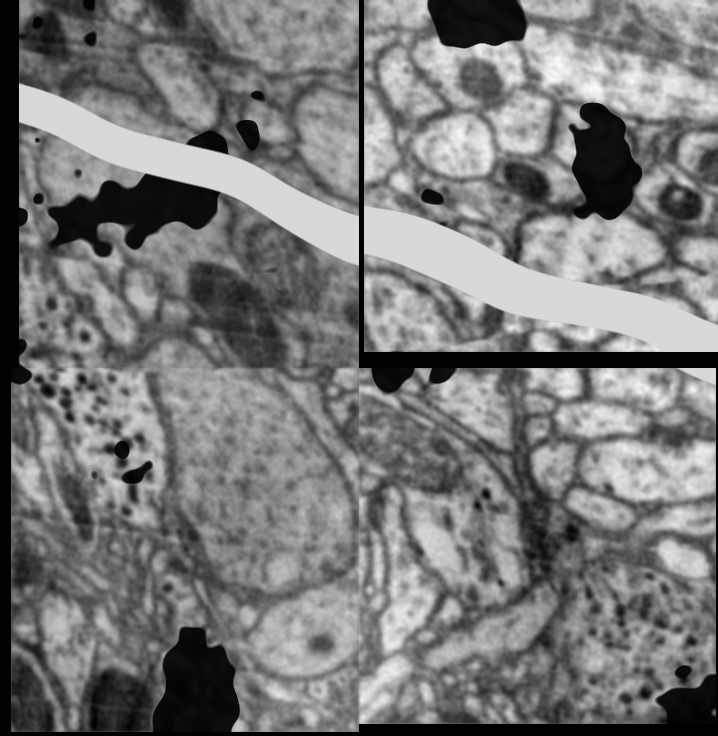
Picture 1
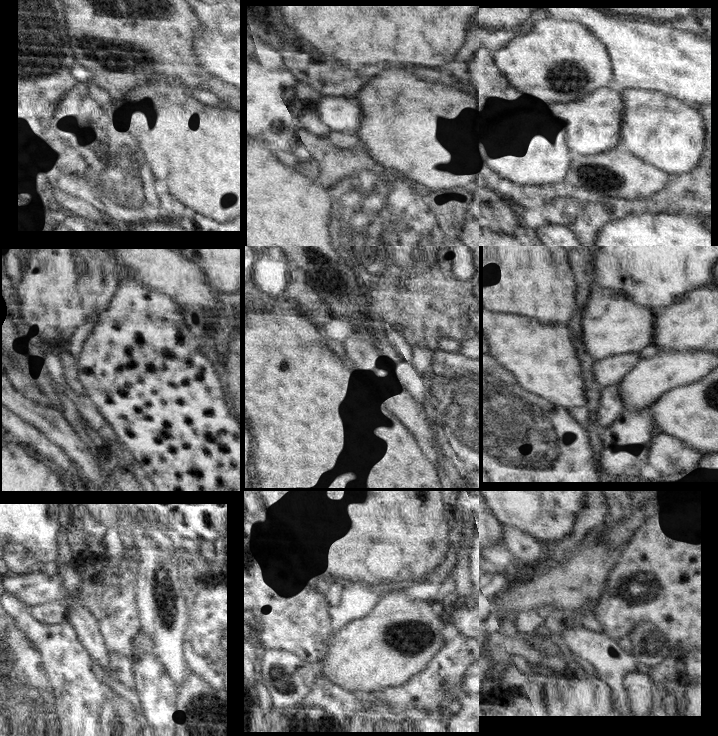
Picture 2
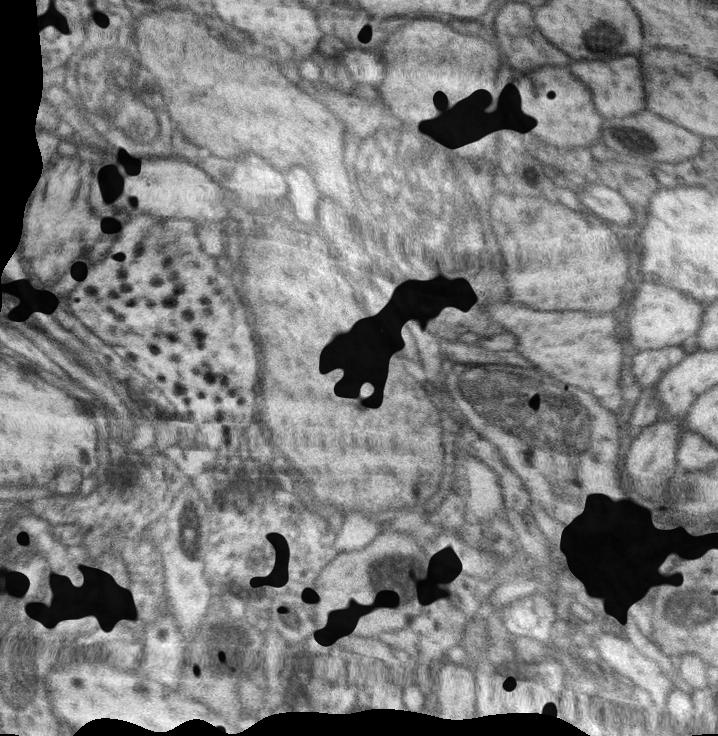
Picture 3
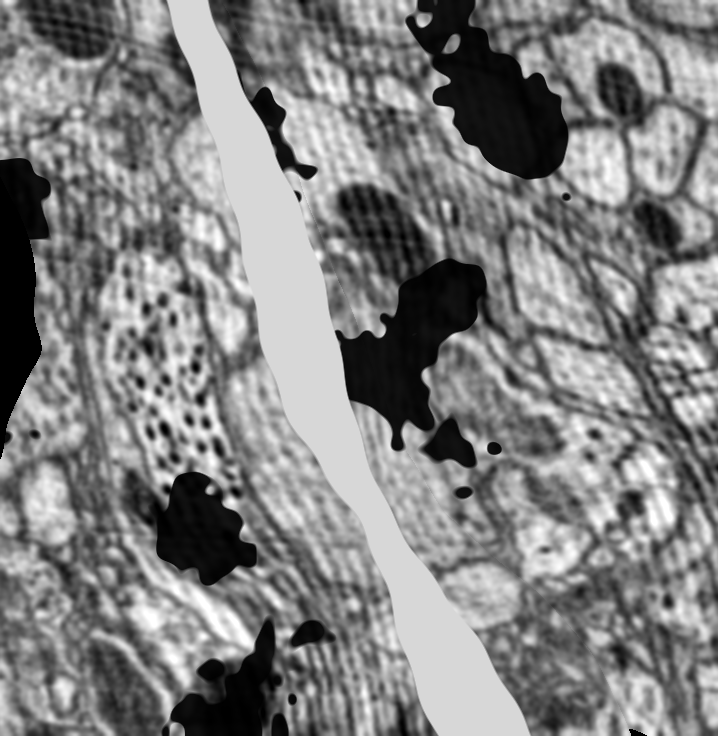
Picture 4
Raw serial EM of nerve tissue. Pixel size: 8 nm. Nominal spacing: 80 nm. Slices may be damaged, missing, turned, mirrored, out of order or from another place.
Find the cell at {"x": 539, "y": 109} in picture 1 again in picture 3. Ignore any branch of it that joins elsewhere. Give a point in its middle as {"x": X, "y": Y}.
{"x": 616, "y": 89}

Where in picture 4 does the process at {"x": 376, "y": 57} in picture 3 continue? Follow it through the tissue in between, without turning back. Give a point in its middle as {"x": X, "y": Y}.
{"x": 394, "y": 92}

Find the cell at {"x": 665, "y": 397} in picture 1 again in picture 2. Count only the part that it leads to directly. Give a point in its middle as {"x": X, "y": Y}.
{"x": 709, "y": 318}

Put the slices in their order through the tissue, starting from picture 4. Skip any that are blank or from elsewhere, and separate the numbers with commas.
4, 1, 2, 3

